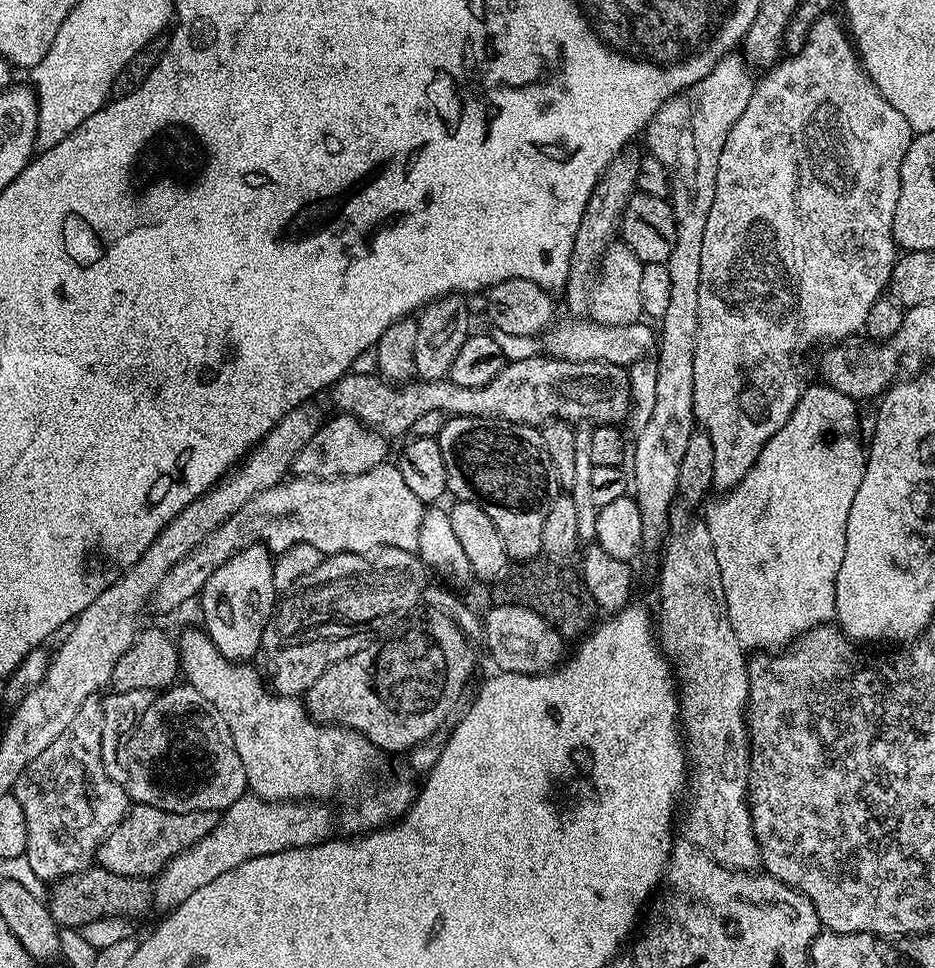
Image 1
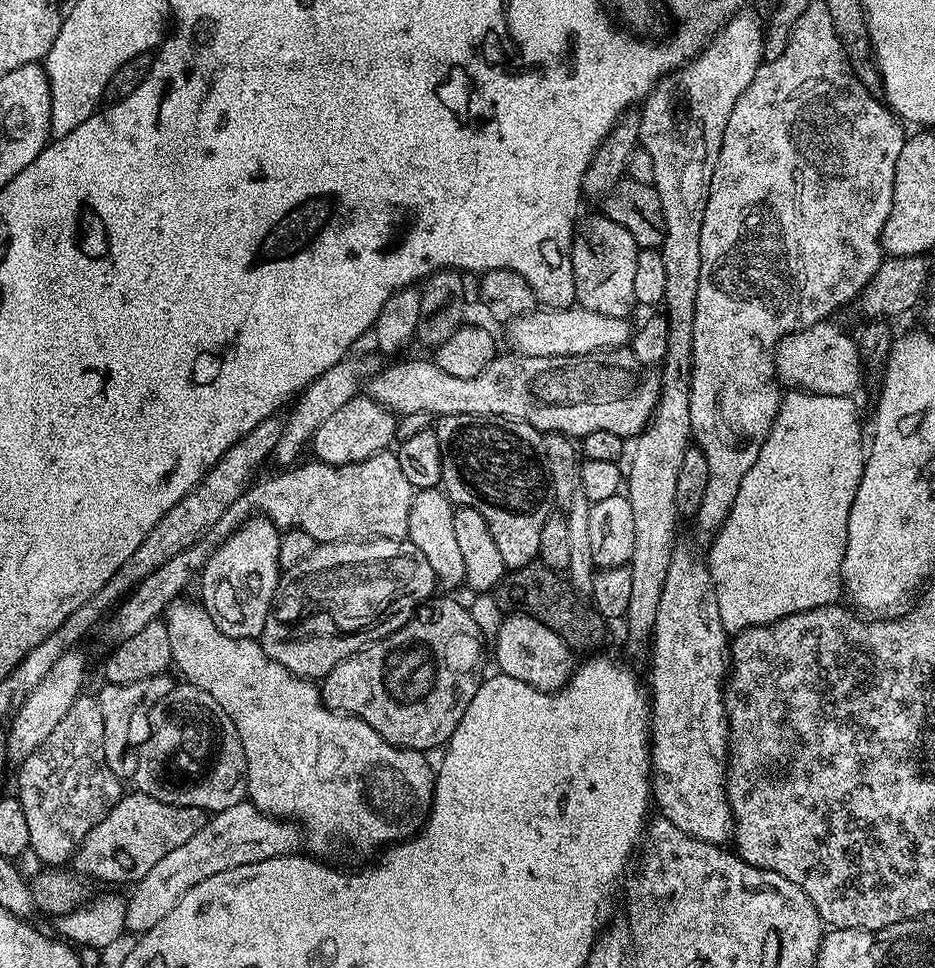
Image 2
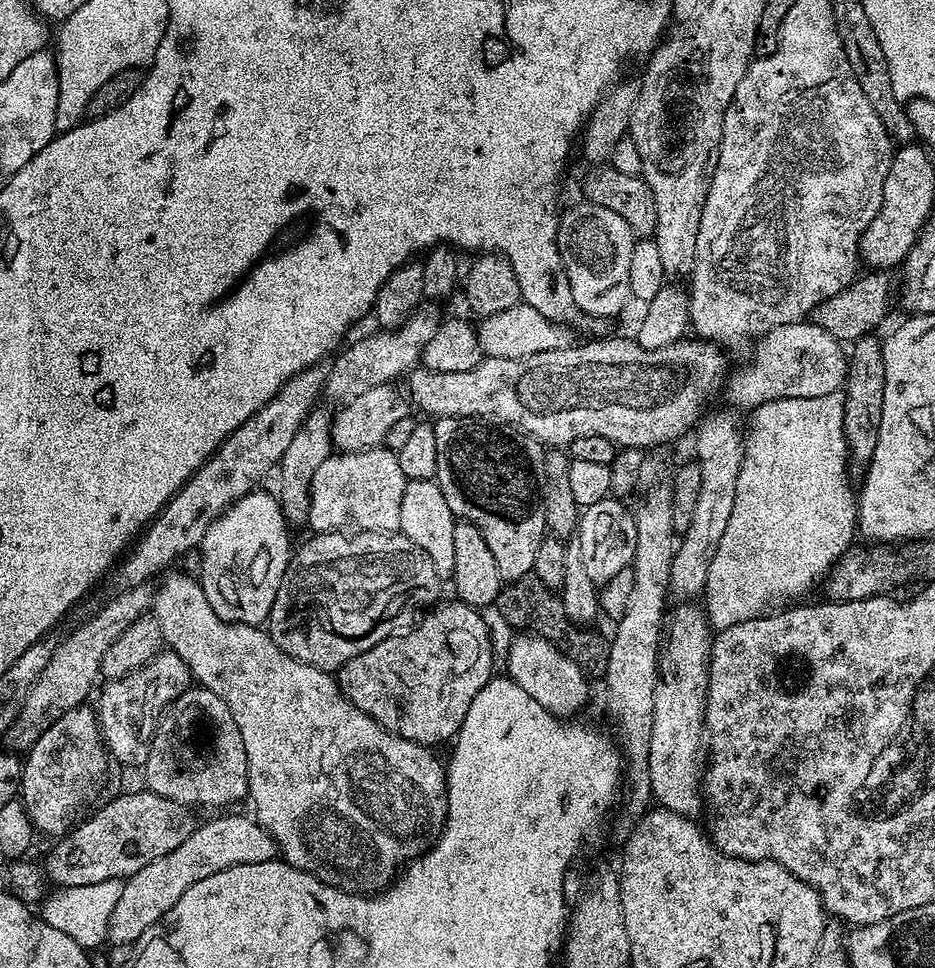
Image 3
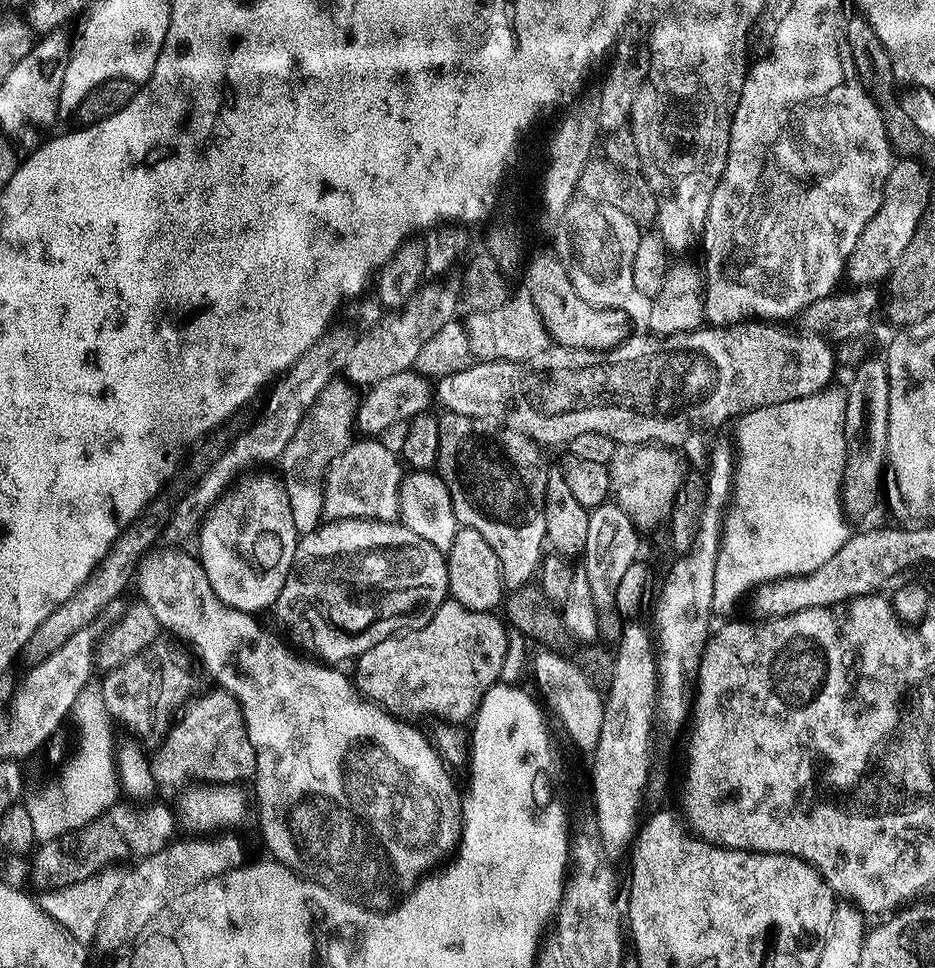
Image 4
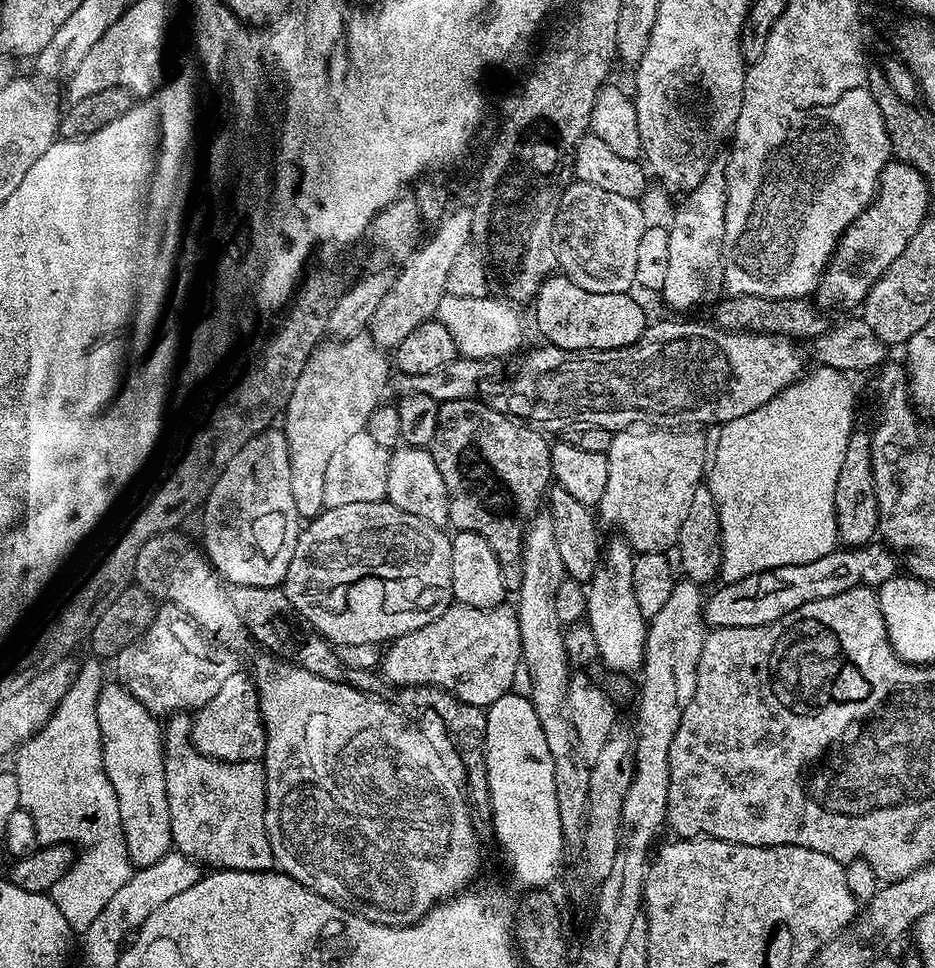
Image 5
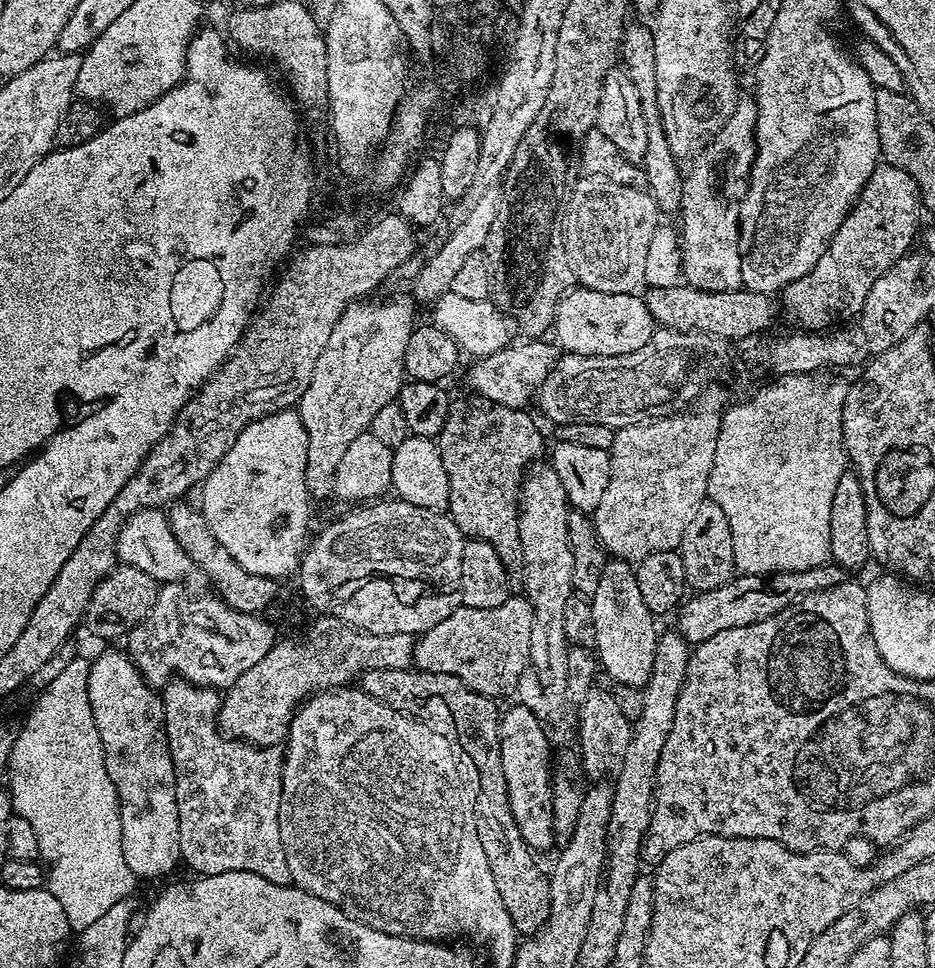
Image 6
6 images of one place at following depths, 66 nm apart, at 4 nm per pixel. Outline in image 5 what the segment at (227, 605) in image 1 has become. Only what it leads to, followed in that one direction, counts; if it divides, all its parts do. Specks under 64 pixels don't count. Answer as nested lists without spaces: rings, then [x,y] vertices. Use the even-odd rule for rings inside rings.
[[[269,430],[250,438],[236,451],[236,456],[221,470],[206,492],[202,505],[204,512],[204,544],[206,559],[217,576],[240,590],[259,590],[283,585],[286,570],[294,558],[294,550],[300,543],[302,519],[295,506],[291,485],[291,454],[283,431]]]

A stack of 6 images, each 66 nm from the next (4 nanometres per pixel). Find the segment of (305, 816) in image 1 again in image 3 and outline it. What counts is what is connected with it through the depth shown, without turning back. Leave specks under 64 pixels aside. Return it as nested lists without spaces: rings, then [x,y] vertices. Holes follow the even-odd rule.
[[[251,815],[248,816],[224,816],[201,823],[192,831],[190,838],[182,842],[182,846],[155,858],[154,862],[125,879],[114,914],[110,914],[107,943],[112,946],[135,944],[146,930],[150,930],[150,926],[168,913],[170,906],[174,906],[182,894],[186,894],[186,890],[190,890],[190,886],[194,886],[194,882],[202,882],[202,878],[210,878],[210,874],[230,870],[230,866],[275,861],[278,856],[276,841]]]

